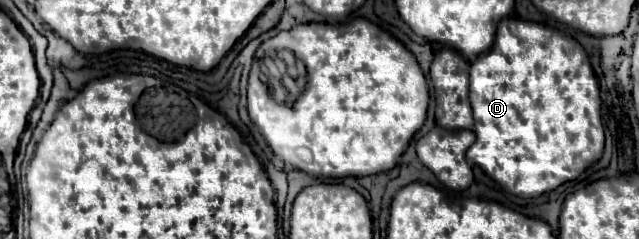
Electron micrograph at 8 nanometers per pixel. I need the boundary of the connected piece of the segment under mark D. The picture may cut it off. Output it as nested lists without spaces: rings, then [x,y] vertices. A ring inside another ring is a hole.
[[[506,17],[498,23],[496,31],[496,41],[488,53],[482,53],[470,67],[470,103],[474,111],[474,133],[476,133],[476,143],[466,151],[466,161],[471,165],[480,165],[486,175],[490,175],[496,183],[500,183],[508,193],[520,195],[520,197],[538,197],[546,191],[556,189],[558,185],[576,179],[588,165],[600,159],[604,151],[604,127],[602,127],[602,101],[600,101],[600,89],[598,81],[592,73],[588,55],[584,47],[572,39],[570,35],[564,35],[556,29],[550,29],[546,25],[534,23],[534,21],[520,21]]]

